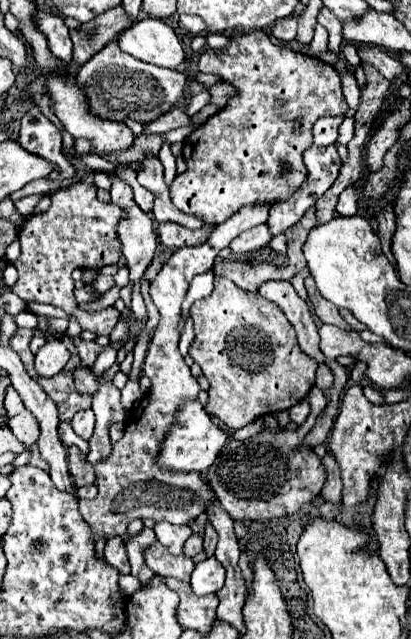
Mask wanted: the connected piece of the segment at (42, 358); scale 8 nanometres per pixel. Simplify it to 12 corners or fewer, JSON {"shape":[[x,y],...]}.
{"shape":[[61,340],[35,354],[35,370],[49,378],[63,370],[69,350]]}

